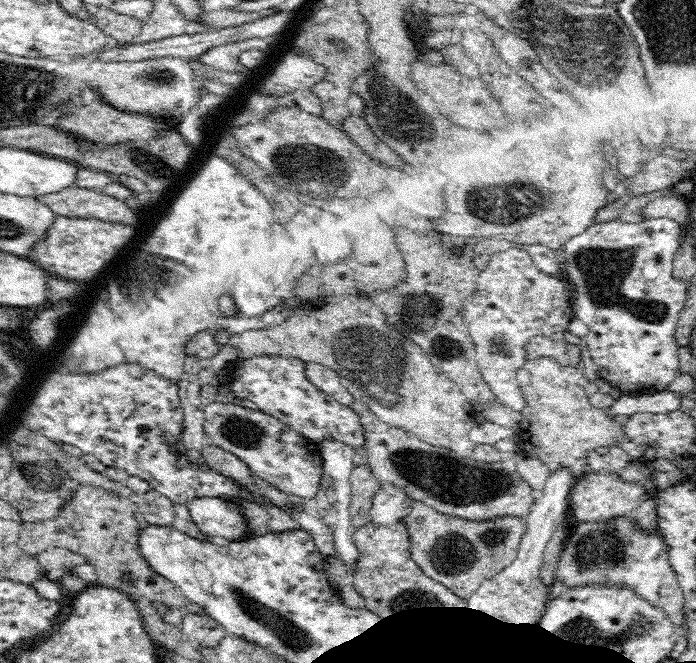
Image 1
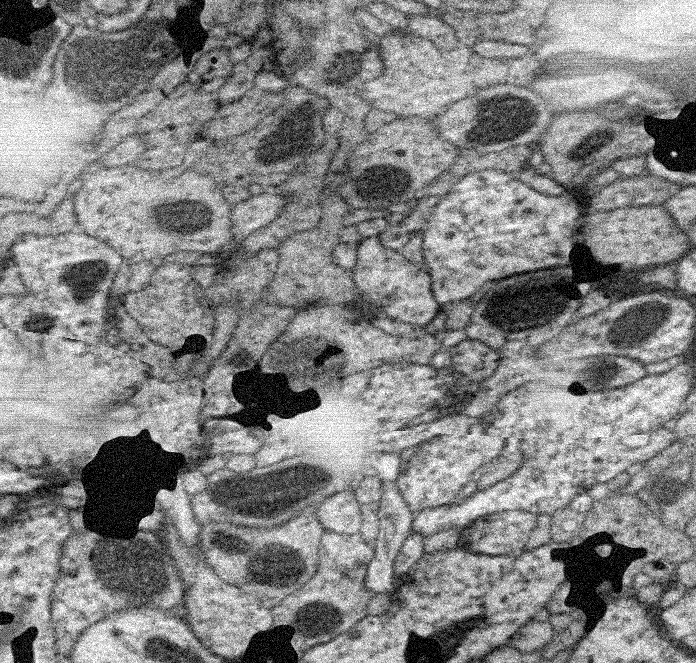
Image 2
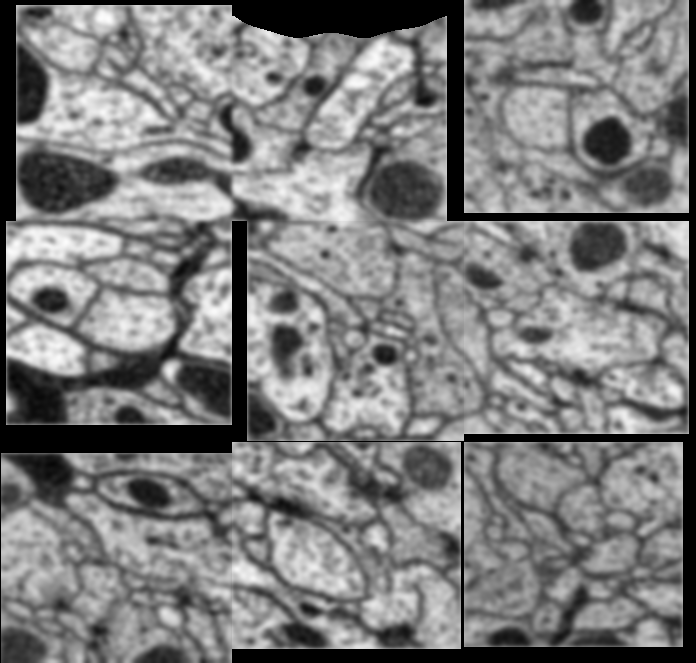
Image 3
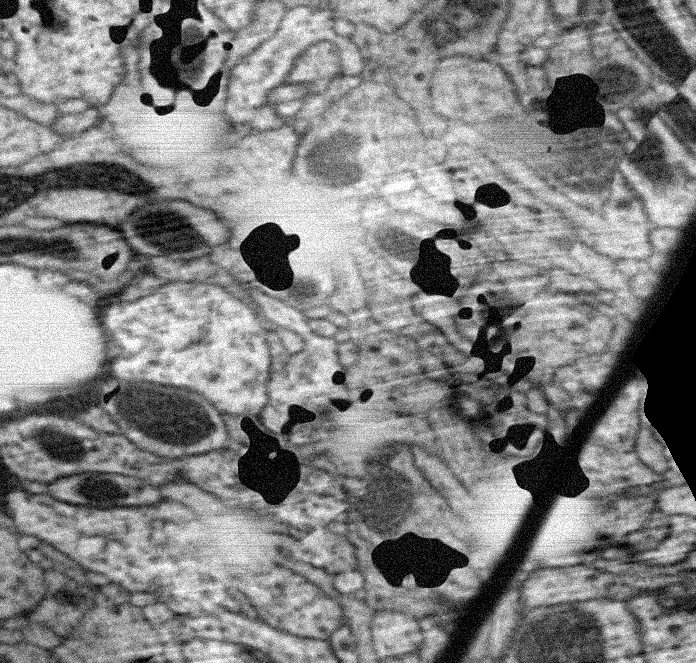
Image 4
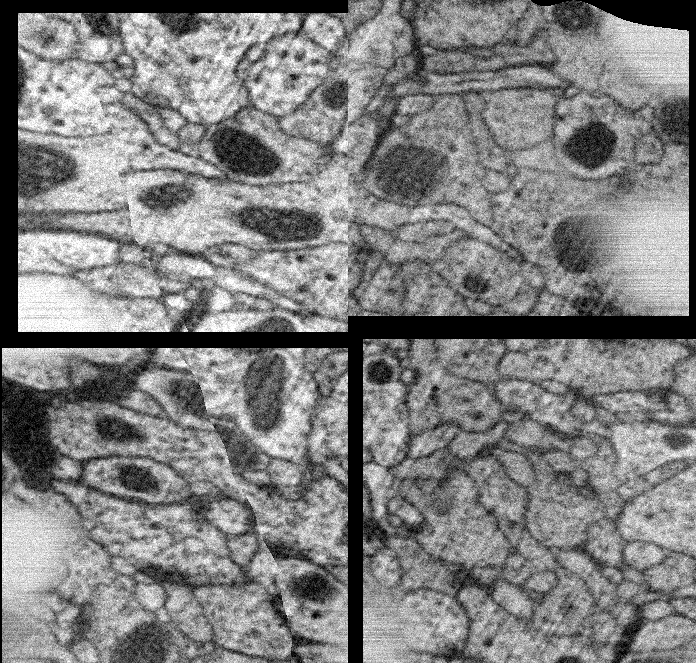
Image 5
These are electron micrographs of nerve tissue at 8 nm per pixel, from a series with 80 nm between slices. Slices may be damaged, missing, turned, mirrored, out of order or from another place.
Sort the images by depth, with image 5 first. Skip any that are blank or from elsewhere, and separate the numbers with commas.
5, 3, 4, 2, 1

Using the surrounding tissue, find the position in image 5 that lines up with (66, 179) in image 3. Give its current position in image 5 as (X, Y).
(40, 165)

